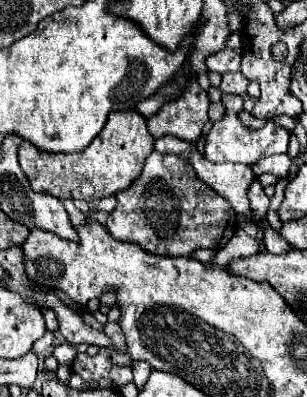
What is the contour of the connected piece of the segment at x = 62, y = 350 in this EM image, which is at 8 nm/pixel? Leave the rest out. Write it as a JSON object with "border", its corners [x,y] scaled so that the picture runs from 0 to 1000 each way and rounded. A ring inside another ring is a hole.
{"border":[[[218,861],[179,872],[179,882],[173,882],[173,897],[186,902],[192,917],[231,917],[238,902],[244,902],[244,892],[251,892],[251,882],[231,866],[218,866]]]}

